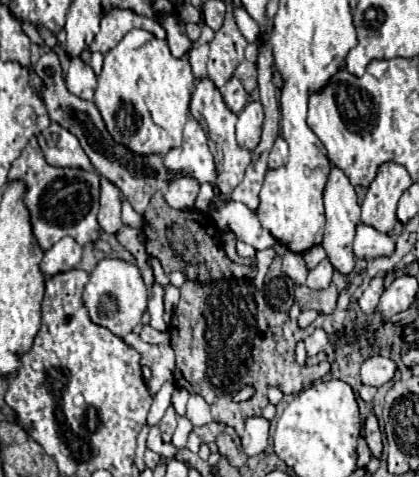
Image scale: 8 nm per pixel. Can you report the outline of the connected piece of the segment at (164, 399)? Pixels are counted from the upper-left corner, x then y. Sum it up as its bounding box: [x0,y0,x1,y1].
[147,381,175,427]

